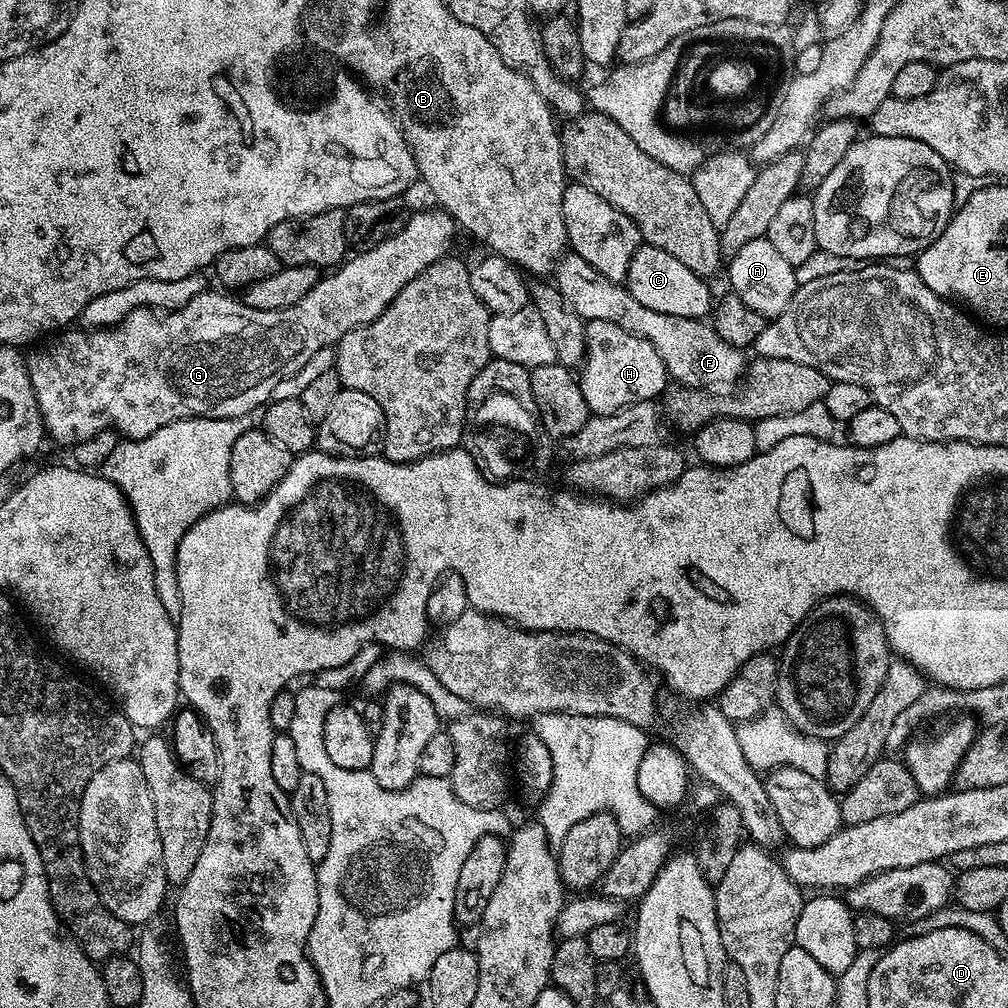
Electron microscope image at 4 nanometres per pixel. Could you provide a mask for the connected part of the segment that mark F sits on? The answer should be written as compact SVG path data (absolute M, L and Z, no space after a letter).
M565 254L555 263L554 283L556 289L578 310L585 322L601 320L614 322L614 326L622 326L630 334L650 342L654 350L658 350L658 358L666 366L669 377L685 388L699 388L701 392L728 394L741 383L746 371L745 353L722 342L716 329L707 319L678 318L674 314L658 314L642 306L642 302L628 293L627 287L610 282L586 262L586 258L575 254Z

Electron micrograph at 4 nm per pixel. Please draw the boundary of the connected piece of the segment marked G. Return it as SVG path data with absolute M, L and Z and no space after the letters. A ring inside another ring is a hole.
M443 210L435 211L413 211L402 231L394 234L389 240L378 246L361 251L356 254L353 260L351 258L345 259L335 270L321 275L320 281L314 286L314 290L310 290L310 294L306 294L306 298L302 298L302 302L298 302L286 310L254 310L250 306L246 306L243 299L236 297L235 300L232 297L235 295L225 294L223 291L220 291L220 293L206 290L202 294L198 294L198 298L190 298L190 302L186 302L184 308L168 310L163 315L157 314L151 307L145 306L134 309L131 314L115 326L83 330L84 332L61 331L55 338L44 342L49 342L49 344L41 343L39 345L41 348L33 356L29 355L26 360L28 377L34 390L34 398L38 402L40 417L44 419L45 433L51 439L53 436L60 444L80 444L83 440L94 439L103 428L113 428L114 431L121 432L119 434L121 437L137 440L138 438L146 438L146 434L154 434L154 430L162 430L162 426L170 426L170 422L178 422L179 420L193 422L200 422L199 420L236 420L239 416L254 411L256 407L259 409L261 406L267 405L272 400L274 386L278 386L278 382L282 382L282 378L302 370L302 366L306 366L306 362L310 362L310 358L314 358L314 354L318 354L318 350L331 348L339 344L341 338L350 330L374 322L374 318L378 318L378 314L382 314L382 310L386 310L386 306L390 306L390 302L394 302L394 298L398 298L398 294L402 290L402 286L406 286L406 282L418 278L418 274L422 274L422 270L426 270L426 266L443 260L445 256L449 255L451 248L448 247L451 246L456 232L458 233L458 225L450 213Z

